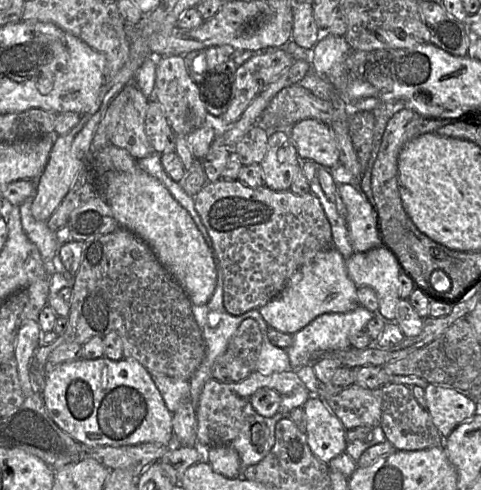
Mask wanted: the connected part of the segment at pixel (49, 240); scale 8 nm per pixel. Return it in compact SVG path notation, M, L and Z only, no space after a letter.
M30 199L20 205L22 227L30 239L39 249L44 262L49 262L57 253L58 242L55 233L61 229L52 231L46 221L37 221L31 214Z

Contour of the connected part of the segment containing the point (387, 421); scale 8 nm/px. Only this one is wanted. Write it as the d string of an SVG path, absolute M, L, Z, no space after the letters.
M387 384L381 387L382 414L380 427L386 441L365 450L357 461L358 467L365 467L379 458L399 451L417 451L433 447L443 447L444 438L434 425L426 407L422 407L416 400L409 385Z

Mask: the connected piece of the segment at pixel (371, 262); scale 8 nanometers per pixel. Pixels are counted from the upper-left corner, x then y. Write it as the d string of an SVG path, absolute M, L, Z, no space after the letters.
M384 245L356 252L346 260L346 269L356 286L367 286L375 291L378 312L388 321L394 321L402 271L394 253Z

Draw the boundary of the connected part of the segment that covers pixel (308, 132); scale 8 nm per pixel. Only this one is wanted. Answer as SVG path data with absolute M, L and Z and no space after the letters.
M307 118L287 131L302 161L313 161L325 167L340 164L335 136L328 124Z

